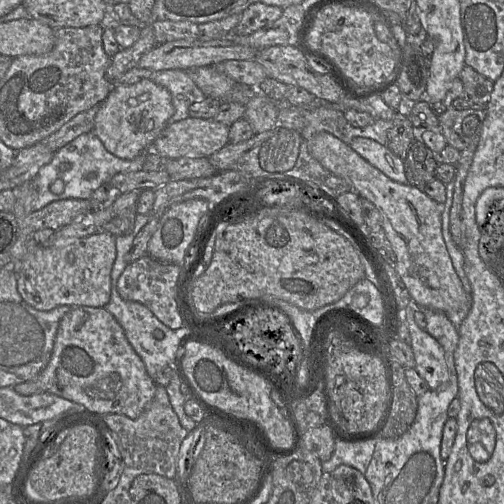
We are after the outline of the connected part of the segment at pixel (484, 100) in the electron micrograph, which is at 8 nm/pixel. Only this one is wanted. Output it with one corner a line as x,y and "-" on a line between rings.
465,65
459,79
463,84
463,98
454,101
456,109
464,109
469,106
486,105
490,99
494,82
479,74
470,66

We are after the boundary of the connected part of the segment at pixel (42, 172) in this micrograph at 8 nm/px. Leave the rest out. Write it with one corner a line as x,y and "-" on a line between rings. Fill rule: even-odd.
93,132
84,133
55,151
51,161
40,168
33,179
37,197
32,202
32,209
40,210
51,202
63,199
91,200
92,193
102,184
108,184
115,174
138,171
142,166
143,156
132,160
121,159
110,153
-
57,179
64,182
64,189
60,194
54,194
50,190
51,184

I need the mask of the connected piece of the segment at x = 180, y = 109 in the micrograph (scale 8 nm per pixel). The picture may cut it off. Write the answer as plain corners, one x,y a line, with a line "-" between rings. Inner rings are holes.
167,69
156,71
154,81
168,89
172,96
174,113
168,121
172,124
189,116
190,106
204,101
208,96
200,90
189,75
189,71

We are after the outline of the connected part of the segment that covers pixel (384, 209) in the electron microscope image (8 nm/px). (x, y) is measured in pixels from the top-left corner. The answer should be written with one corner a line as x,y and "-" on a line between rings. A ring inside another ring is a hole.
319,132
309,141
309,153
325,169
344,179
361,198
372,202
382,217
382,229
396,256
395,270
405,284
413,301
419,307
443,312
458,311
466,303
467,294
453,267
442,236
444,204
432,200
423,190
409,184
400,184
388,178
354,151
349,144
328,132

